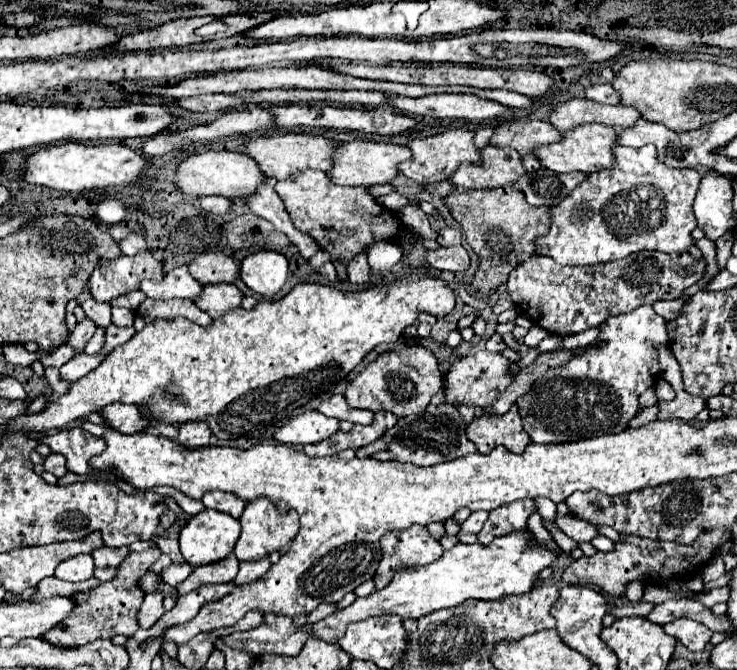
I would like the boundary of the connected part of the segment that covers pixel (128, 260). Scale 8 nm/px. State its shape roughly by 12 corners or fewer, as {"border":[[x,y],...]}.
{"border":[[151,251],[101,259],[89,279],[97,301],[163,279]]}

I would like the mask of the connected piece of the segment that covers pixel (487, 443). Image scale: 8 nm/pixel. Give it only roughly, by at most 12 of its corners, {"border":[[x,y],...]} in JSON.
{"border":[[515,405],[505,415],[475,417],[467,437],[479,453],[531,443]]}

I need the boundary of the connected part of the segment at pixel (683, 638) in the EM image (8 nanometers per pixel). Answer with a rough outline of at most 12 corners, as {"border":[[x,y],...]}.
{"border":[[675,619],[665,633],[689,651],[703,651],[711,631],[691,619]]}

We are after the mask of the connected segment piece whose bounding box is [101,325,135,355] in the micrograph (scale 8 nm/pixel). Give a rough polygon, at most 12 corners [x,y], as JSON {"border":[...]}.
{"border":[[107,327],[103,355],[133,337],[133,327]]}

